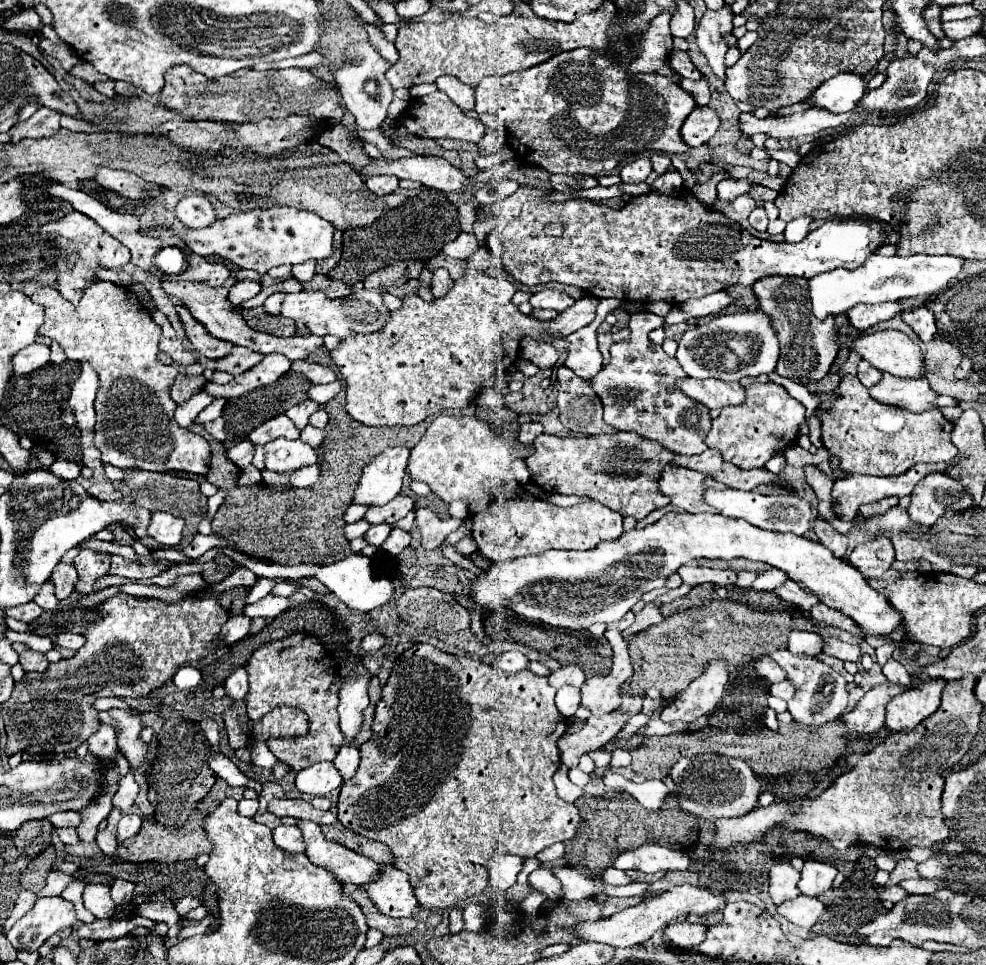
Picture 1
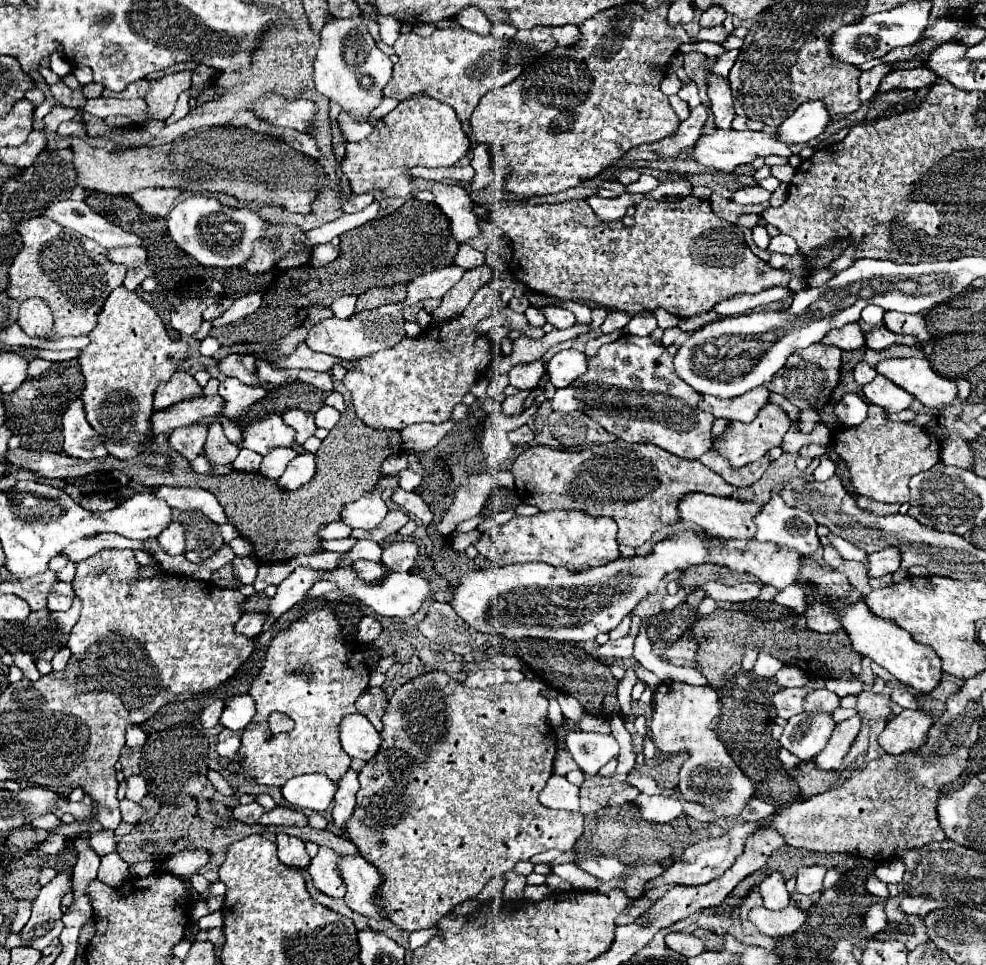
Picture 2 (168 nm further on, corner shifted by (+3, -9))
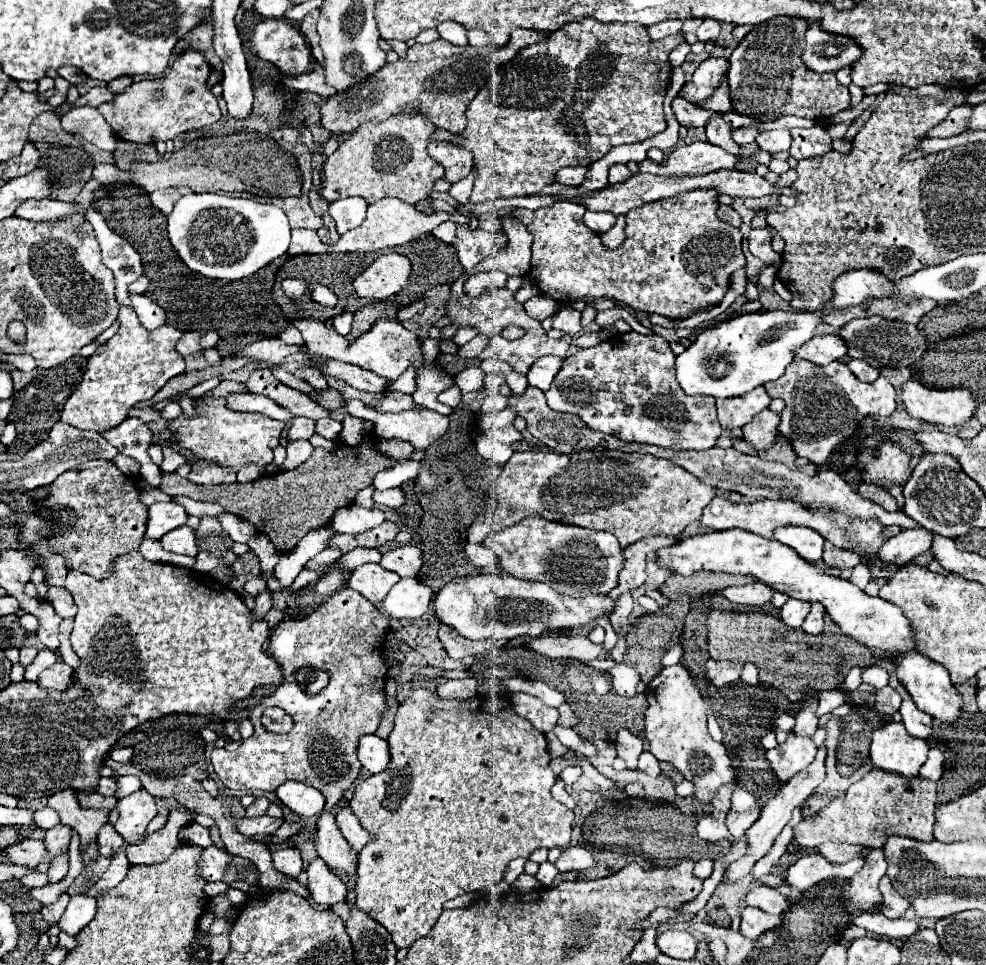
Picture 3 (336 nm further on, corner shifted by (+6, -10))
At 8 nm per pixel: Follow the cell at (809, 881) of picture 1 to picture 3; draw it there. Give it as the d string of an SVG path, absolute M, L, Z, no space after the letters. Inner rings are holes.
M810 854L810 856L802 856L796 864L792 864L788 868L786 882L790 886L798 888L800 892L806 892L814 884L828 880L828 878L834 878L834 876L852 878L862 868L862 864L864 864L862 858L850 860L850 864L832 864L820 854Z

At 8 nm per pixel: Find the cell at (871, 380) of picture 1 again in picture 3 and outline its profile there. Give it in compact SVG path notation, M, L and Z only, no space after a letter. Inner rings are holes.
M850 360L848 362L848 368L854 372L854 376L858 378L858 380L862 380L862 382L874 382L878 376L880 376L880 372L876 370L876 368L872 368L870 364L866 364L864 360Z

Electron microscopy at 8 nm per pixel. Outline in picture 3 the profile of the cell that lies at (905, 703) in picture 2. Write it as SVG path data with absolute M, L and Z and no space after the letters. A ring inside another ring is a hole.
M902 700L900 714L902 714L902 722L904 722L906 730L912 736L932 738L932 718L926 712L918 710L912 700Z

